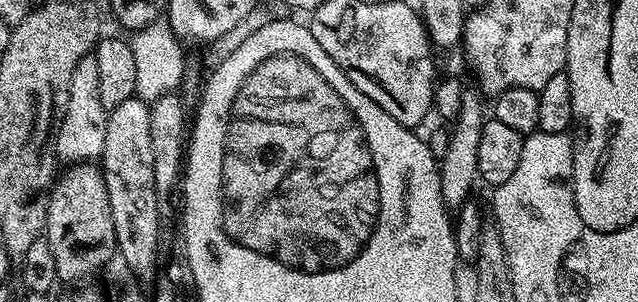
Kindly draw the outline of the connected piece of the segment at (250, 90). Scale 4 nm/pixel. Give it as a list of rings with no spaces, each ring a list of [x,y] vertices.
[[[277,54],[273,58],[263,60],[263,64],[259,64],[259,68],[251,72],[251,76],[247,76],[243,88],[239,88],[227,128],[220,201],[221,227],[224,228],[226,236],[233,242],[246,246],[248,250],[265,254],[284,266],[290,266],[293,270],[303,270],[306,274],[339,270],[348,262],[352,262],[368,242],[377,224],[377,176],[373,173],[373,158],[369,154],[369,148],[361,137],[360,129],[354,128],[356,126],[355,116],[347,108],[339,92],[335,92],[335,88],[331,88],[331,84],[327,84],[327,80],[323,80],[323,76],[319,76],[319,72],[311,68],[311,64],[307,64],[307,60],[294,54]]]

